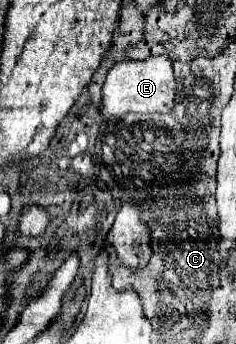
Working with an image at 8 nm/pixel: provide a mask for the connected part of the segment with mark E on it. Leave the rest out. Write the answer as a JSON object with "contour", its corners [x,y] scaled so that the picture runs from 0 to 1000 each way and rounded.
{"contour":[[[636,163],[602,180],[525,174],[458,203],[441,238],[441,343],[517,343],[534,331],[712,331],[737,314],[746,285],[746,221],[729,174],[712,163]]]}

